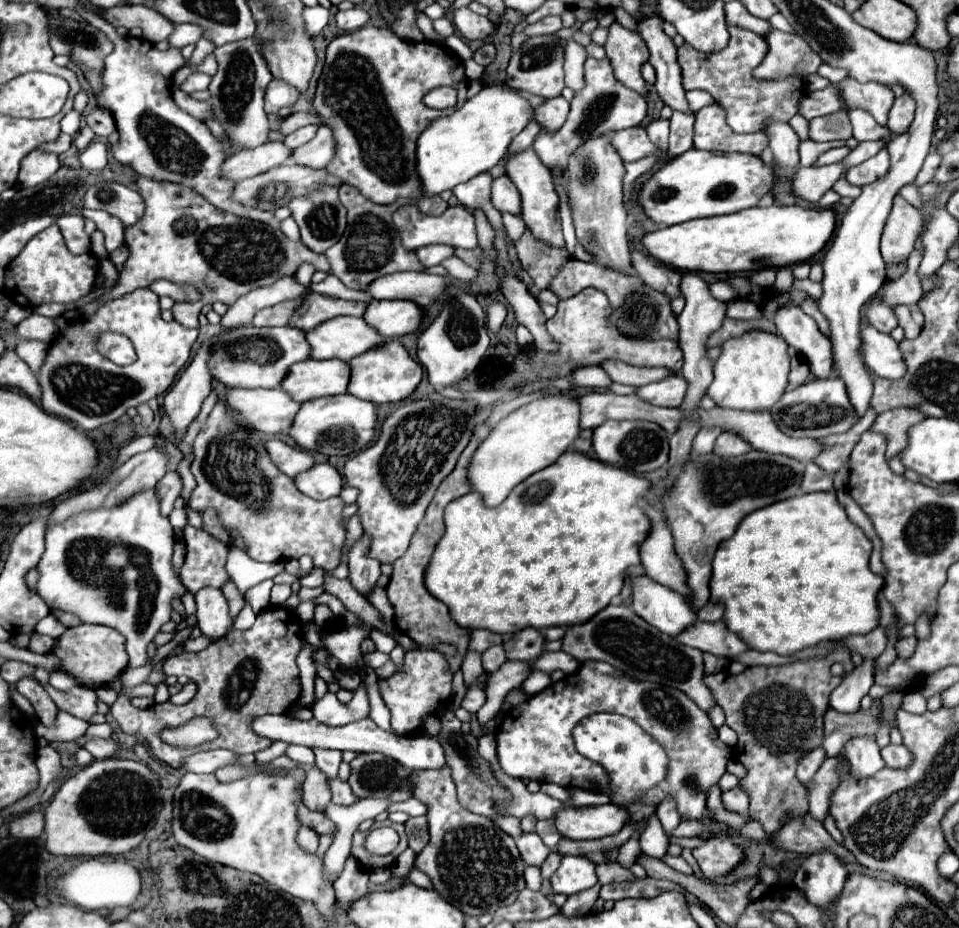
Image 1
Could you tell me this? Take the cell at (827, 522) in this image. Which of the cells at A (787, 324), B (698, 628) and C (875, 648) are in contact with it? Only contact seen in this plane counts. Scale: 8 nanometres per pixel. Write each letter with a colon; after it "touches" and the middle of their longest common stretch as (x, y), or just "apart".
A: apart
B: touches (735, 633)
C: touches (861, 634)

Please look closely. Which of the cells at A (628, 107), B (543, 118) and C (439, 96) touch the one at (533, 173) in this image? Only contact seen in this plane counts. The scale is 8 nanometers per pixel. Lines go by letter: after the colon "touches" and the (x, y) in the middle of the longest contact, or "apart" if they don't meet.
A: touches (540, 158)
B: apart
C: apart

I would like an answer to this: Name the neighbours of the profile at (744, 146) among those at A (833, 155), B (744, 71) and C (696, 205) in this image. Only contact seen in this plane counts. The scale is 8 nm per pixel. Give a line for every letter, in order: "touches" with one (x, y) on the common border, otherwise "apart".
A: apart
B: touches (730, 126)
C: touches (726, 152)

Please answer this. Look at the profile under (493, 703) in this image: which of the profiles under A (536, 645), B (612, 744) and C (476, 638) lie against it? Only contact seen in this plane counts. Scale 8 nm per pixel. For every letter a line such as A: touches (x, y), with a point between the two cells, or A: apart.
A: touches (518, 660)
B: apart
C: apart

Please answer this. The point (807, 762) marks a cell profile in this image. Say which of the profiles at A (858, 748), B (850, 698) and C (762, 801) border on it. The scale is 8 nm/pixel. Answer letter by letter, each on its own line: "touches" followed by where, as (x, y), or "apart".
A: apart
B: apart
C: touches (799, 761)

